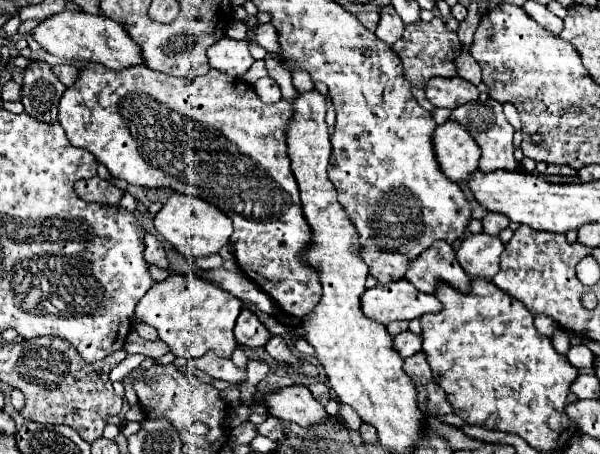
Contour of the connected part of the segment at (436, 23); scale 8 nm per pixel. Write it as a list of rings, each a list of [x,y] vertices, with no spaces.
[[[433,18],[431,22],[417,22],[415,26],[407,26],[403,32],[403,38],[395,42],[393,50],[399,54],[403,68],[405,68],[405,78],[409,80],[411,86],[415,88],[425,88],[427,82],[435,76],[457,76],[457,66],[455,66],[455,56],[461,52],[463,44],[457,36],[457,32],[451,32],[441,18]]]

